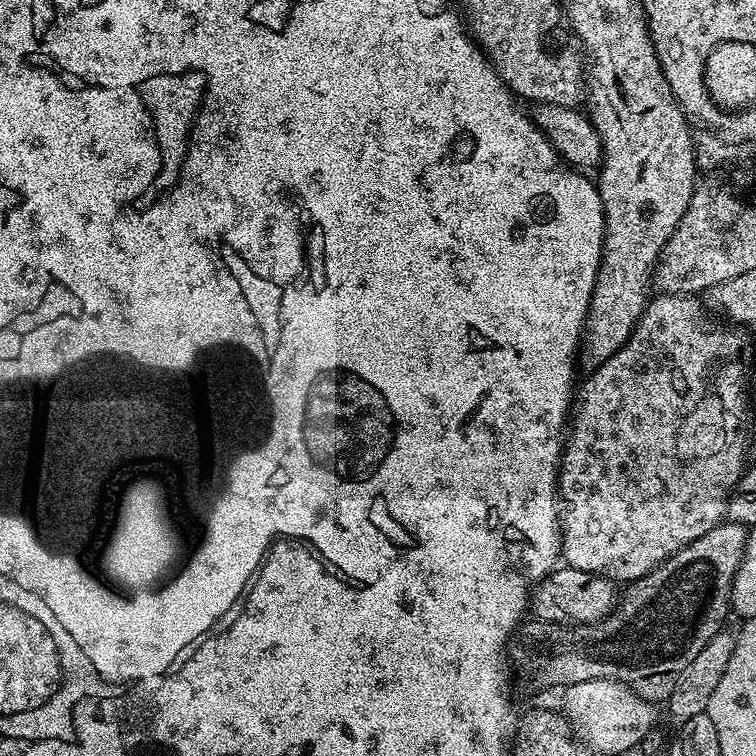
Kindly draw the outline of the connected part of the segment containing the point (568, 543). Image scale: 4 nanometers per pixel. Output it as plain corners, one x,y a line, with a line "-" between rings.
653,295
618,354
611,356
602,367
591,373
584,385
579,385
564,441
564,454
560,458
558,477
558,496
562,501
562,560
567,567
607,576
613,582
631,582
650,574
650,570
654,570
662,561
670,559
690,542
702,538
702,534
717,528
727,517
728,499
736,491
736,484
746,471
744,459
748,456
752,412
748,409
748,396
744,393
744,368
740,365
740,351
744,348
744,340
739,336
741,333
732,326
728,326
728,329
715,328
711,319
713,317
705,311
701,301
691,295

